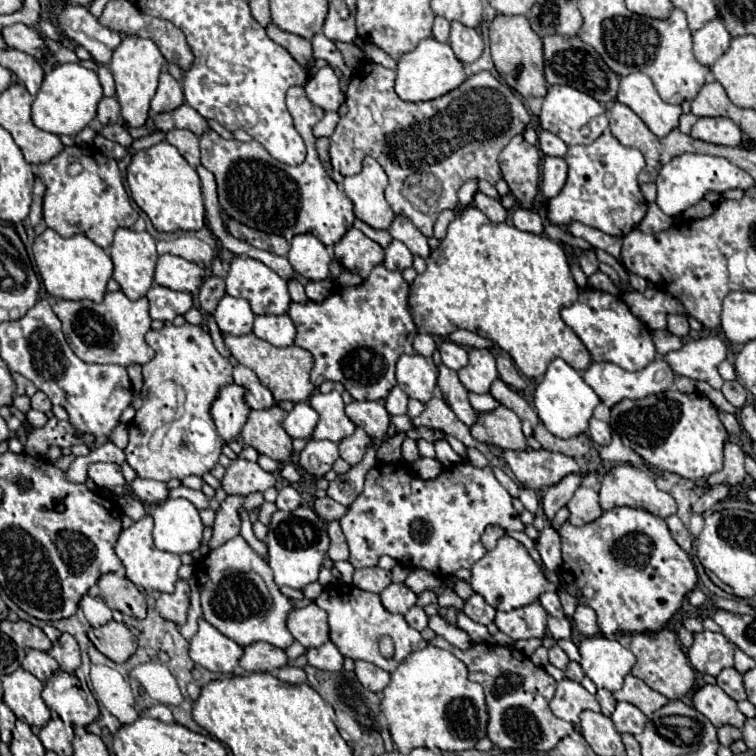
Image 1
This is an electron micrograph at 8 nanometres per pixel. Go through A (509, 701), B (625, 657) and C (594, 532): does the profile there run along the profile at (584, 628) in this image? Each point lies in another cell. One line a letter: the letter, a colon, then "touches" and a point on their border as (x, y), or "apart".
A: apart
B: touches (590, 637)
C: touches (595, 615)

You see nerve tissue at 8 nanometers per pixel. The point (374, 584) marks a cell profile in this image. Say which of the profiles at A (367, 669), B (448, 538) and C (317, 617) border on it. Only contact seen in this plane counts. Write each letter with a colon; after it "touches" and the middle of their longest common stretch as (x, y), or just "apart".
A: apart
B: touches (367, 566)
C: apart

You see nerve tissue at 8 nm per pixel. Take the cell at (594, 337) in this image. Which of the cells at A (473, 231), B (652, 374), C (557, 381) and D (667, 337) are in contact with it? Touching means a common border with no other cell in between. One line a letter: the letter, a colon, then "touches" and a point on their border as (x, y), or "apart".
A: touches (573, 329)
B: touches (623, 367)
C: apart
D: touches (653, 343)

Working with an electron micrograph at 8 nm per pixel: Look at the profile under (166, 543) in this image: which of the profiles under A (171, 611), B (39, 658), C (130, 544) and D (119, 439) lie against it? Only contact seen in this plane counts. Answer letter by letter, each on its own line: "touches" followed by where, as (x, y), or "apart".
A: apart
B: apart
C: touches (153, 538)
D: apart

